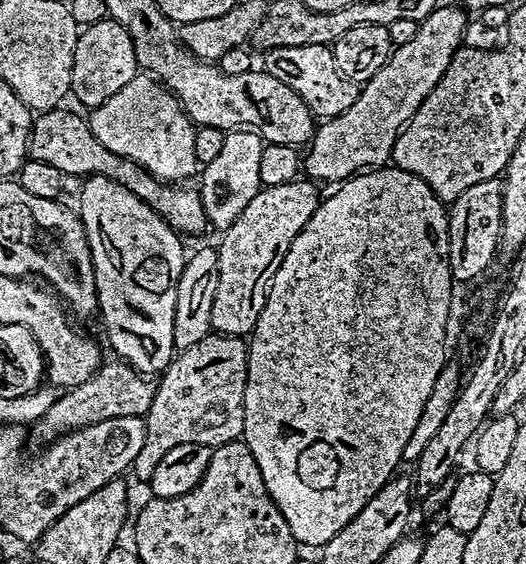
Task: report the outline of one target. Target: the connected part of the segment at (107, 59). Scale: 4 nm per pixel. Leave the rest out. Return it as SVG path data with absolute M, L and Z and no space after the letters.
M100 21L86 25L77 34L73 52L73 70L71 71L71 93L87 107L96 107L107 103L111 95L124 87L135 76L135 47L131 35L119 22Z

